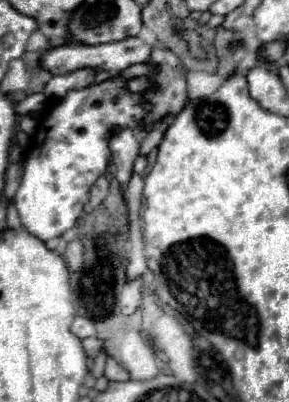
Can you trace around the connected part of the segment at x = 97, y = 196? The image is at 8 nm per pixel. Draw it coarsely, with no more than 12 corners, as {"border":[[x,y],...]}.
{"border":[[105,176],[93,184],[91,208],[97,206],[105,200],[109,194],[109,182]]}

